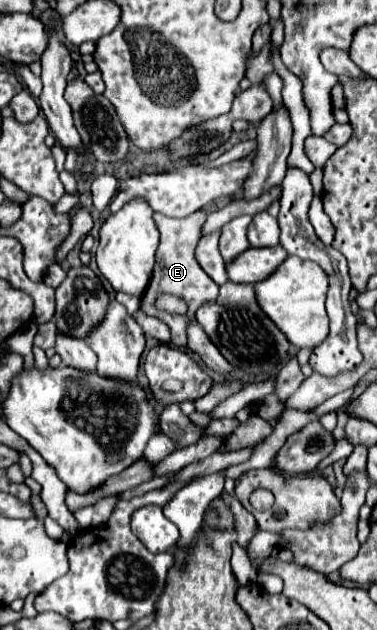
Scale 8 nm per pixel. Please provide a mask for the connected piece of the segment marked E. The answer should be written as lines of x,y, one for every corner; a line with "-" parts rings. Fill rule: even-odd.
200,209
188,217
182,219
174,219
174,217
164,217
162,213
154,215
156,227
160,231
160,245
156,251
156,265
154,265
154,275
152,281
148,285
148,289
142,295
142,311
148,315
154,315
158,319
162,319
164,323
168,323
170,331
172,331
172,345
186,345
186,325
188,325
188,317
194,317
196,309
204,303
204,301
212,301
218,297
218,285
202,271
202,267
198,265
196,257
194,257
194,249
196,243
200,239
200,229
206,221
206,211
-
160,293
174,293
178,295
182,301
186,301
188,305
188,315
174,315
168,313
164,309
152,307
154,301
160,297

